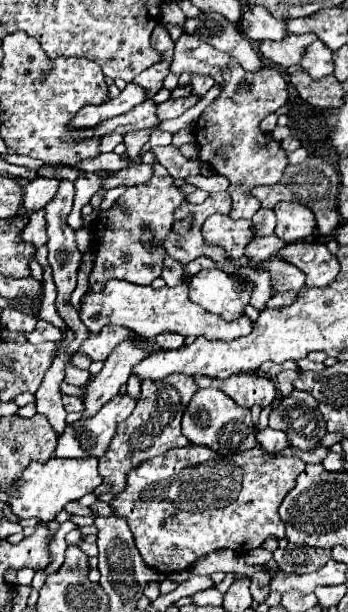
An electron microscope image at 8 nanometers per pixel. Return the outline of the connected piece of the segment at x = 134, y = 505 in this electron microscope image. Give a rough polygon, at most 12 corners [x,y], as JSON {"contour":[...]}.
{"contour":[[190,444],[110,506],[160,574],[284,538],[304,462]]}

